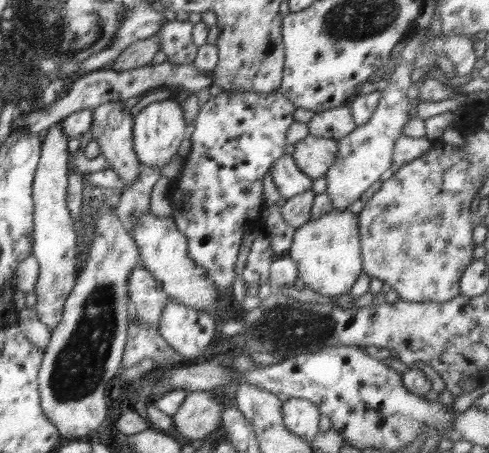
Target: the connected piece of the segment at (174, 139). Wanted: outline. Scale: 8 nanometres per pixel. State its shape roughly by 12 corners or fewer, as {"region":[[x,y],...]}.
{"region":[[165,98],[133,118],[142,165],[162,168],[189,133],[181,98]]}

